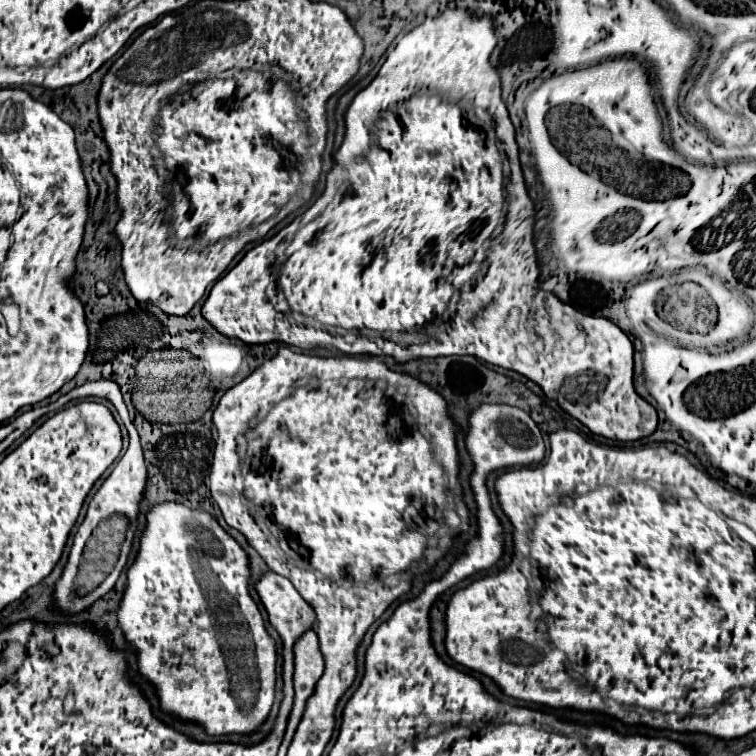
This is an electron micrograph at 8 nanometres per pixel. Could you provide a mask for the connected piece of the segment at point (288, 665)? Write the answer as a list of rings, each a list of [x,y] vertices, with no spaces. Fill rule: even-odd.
[[[265,572],[255,584],[253,584],[255,592],[259,594],[261,604],[265,606],[267,614],[269,614],[269,622],[271,626],[277,630],[277,634],[281,636],[281,644],[283,644],[283,674],[285,674],[285,692],[293,692],[293,684],[291,684],[291,676],[293,676],[293,642],[297,638],[297,634],[303,634],[305,630],[309,630],[315,624],[315,612],[313,608],[301,598],[301,594],[295,590],[295,586],[275,574],[275,572]]]

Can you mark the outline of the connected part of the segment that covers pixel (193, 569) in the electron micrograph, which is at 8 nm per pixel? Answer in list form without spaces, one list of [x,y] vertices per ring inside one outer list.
[[[167,502],[167,504],[159,504],[153,506],[151,512],[147,514],[147,528],[141,536],[141,548],[137,554],[137,560],[133,562],[133,566],[127,572],[127,588],[119,606],[119,626],[125,634],[125,638],[129,642],[135,644],[137,654],[139,654],[139,672],[155,684],[159,700],[161,700],[161,708],[165,712],[177,714],[183,720],[193,720],[205,726],[207,734],[211,736],[221,736],[221,734],[251,734],[255,732],[263,720],[267,718],[271,704],[273,704],[273,686],[275,686],[275,662],[277,662],[277,654],[275,654],[275,640],[267,634],[265,626],[263,626],[263,618],[261,612],[257,608],[257,604],[251,600],[249,596],[249,568],[247,568],[247,554],[243,552],[243,548],[219,526],[219,522],[201,510],[191,510],[183,504],[177,502]]]

